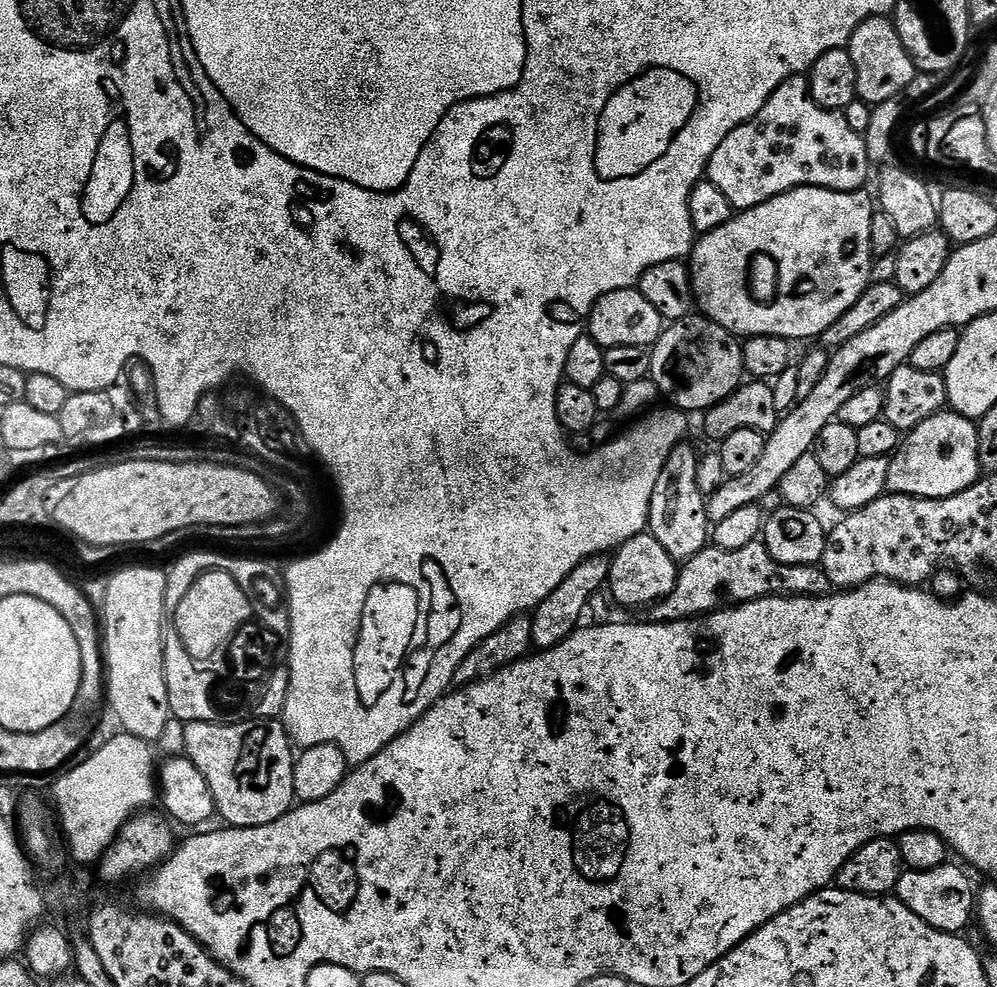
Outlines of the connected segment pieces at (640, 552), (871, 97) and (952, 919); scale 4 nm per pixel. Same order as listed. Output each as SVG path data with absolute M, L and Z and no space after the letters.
M651 531L639 532L634 538L615 549L610 556L607 591L612 591L612 596L624 608L644 608L656 604L670 594L676 585L678 562L666 549L662 542L654 538Z
M872 16L854 30L847 42L847 50L858 74L856 94L859 99L873 106L900 95L917 75L918 70L898 38L895 23L888 16Z
M949 862L934 866L934 870L905 870L896 883L895 897L902 901L922 922L934 926L934 930L963 933L964 927L974 916L974 888L968 881L969 873L959 863Z

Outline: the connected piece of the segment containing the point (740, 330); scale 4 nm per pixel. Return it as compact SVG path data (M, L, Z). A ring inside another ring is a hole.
M792 188L788 192L770 198L758 206L737 211L732 219L726 222L726 226L718 226L718 230L703 233L693 243L690 253L692 295L695 307L708 319L714 321L718 326L722 326L737 338L780 336L789 342L808 340L811 336L812 339L818 338L826 329L834 326L834 322L838 322L838 318L842 318L842 314L846 314L846 310L850 310L850 306L854 306L854 302L858 302L858 298L862 298L862 294L874 280L874 276L872 276L874 200L873 197L871 200L866 193L867 191L864 190L859 192L835 192L829 188Z

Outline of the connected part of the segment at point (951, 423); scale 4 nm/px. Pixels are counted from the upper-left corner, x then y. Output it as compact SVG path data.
M945 410L926 418L900 441L900 447L891 455L887 491L898 496L920 496L923 500L950 498L981 479L980 434L977 425L957 412Z

